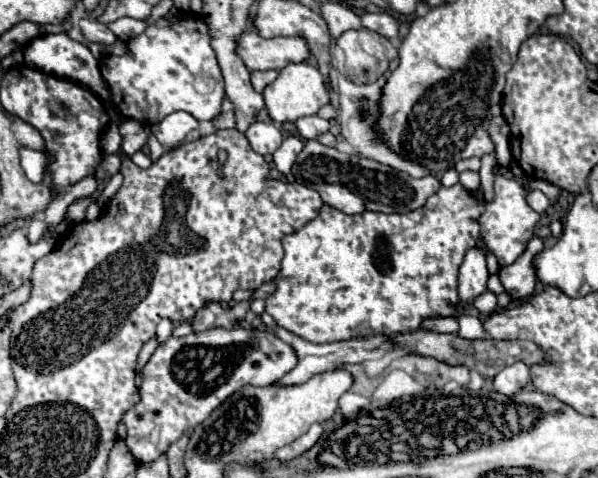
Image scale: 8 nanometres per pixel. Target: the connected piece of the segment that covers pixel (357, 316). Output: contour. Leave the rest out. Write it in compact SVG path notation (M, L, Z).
M482 158L482 168L480 168L480 188L468 192L460 182L450 186L450 188L440 188L436 194L432 194L428 198L428 202L408 214L384 214L384 212L362 212L356 216L344 214L332 206L322 206L320 214L310 220L304 228L288 234L282 238L282 246L284 246L284 260L282 260L282 268L280 274L274 278L276 282L276 292L266 298L266 312L274 318L274 322L280 328L286 328L288 332L314 342L314 344L322 344L322 342L336 342L336 340L348 340L348 338L358 338L358 336L370 336L370 334L388 334L388 336L396 336L396 334L406 334L406 332L414 332L420 326L420 318L432 316L432 314L440 314L440 316L454 316L458 312L458 268L462 264L462 256L468 248L478 244L480 238L480 222L478 218L484 212L484 202L492 202L494 198L494 160L492 158Z

